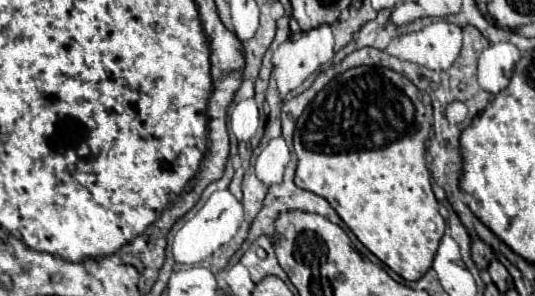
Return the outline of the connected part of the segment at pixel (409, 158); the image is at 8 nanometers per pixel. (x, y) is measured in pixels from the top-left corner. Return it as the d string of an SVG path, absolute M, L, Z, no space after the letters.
M358 66L332 78L298 118L294 152L298 158L296 186L330 202L356 238L404 280L420 280L432 266L446 222L430 186L426 168L426 140L432 128L430 108L424 106L420 90L390 68Z

